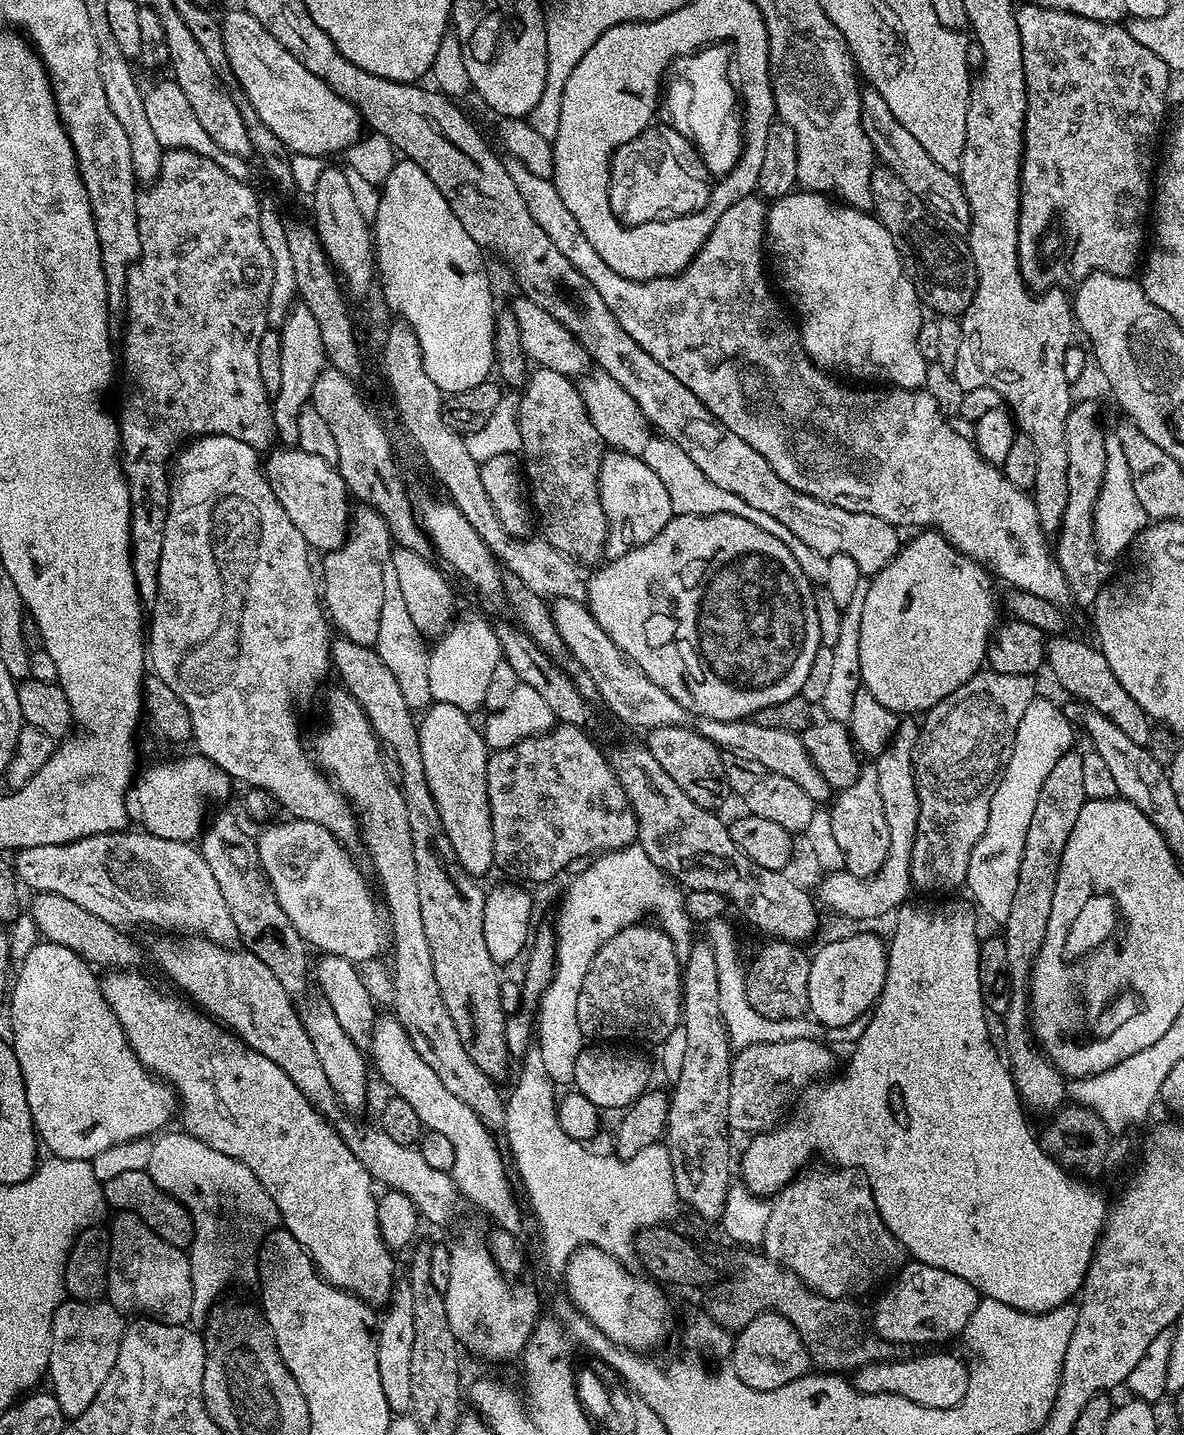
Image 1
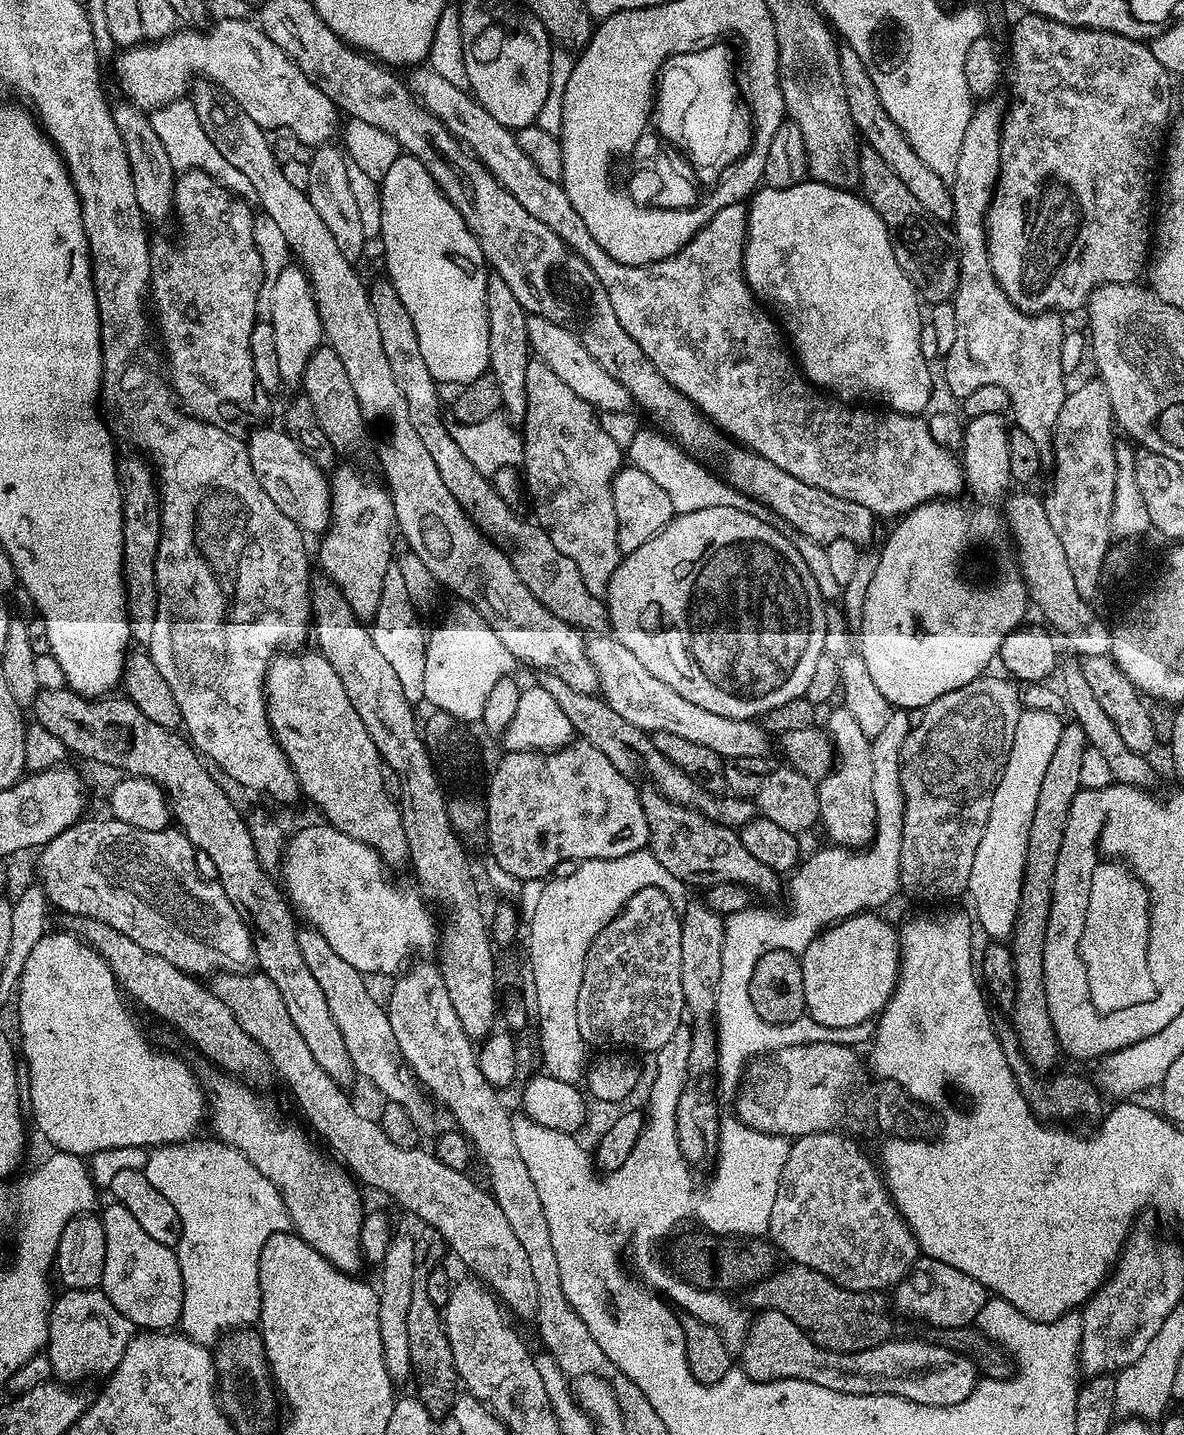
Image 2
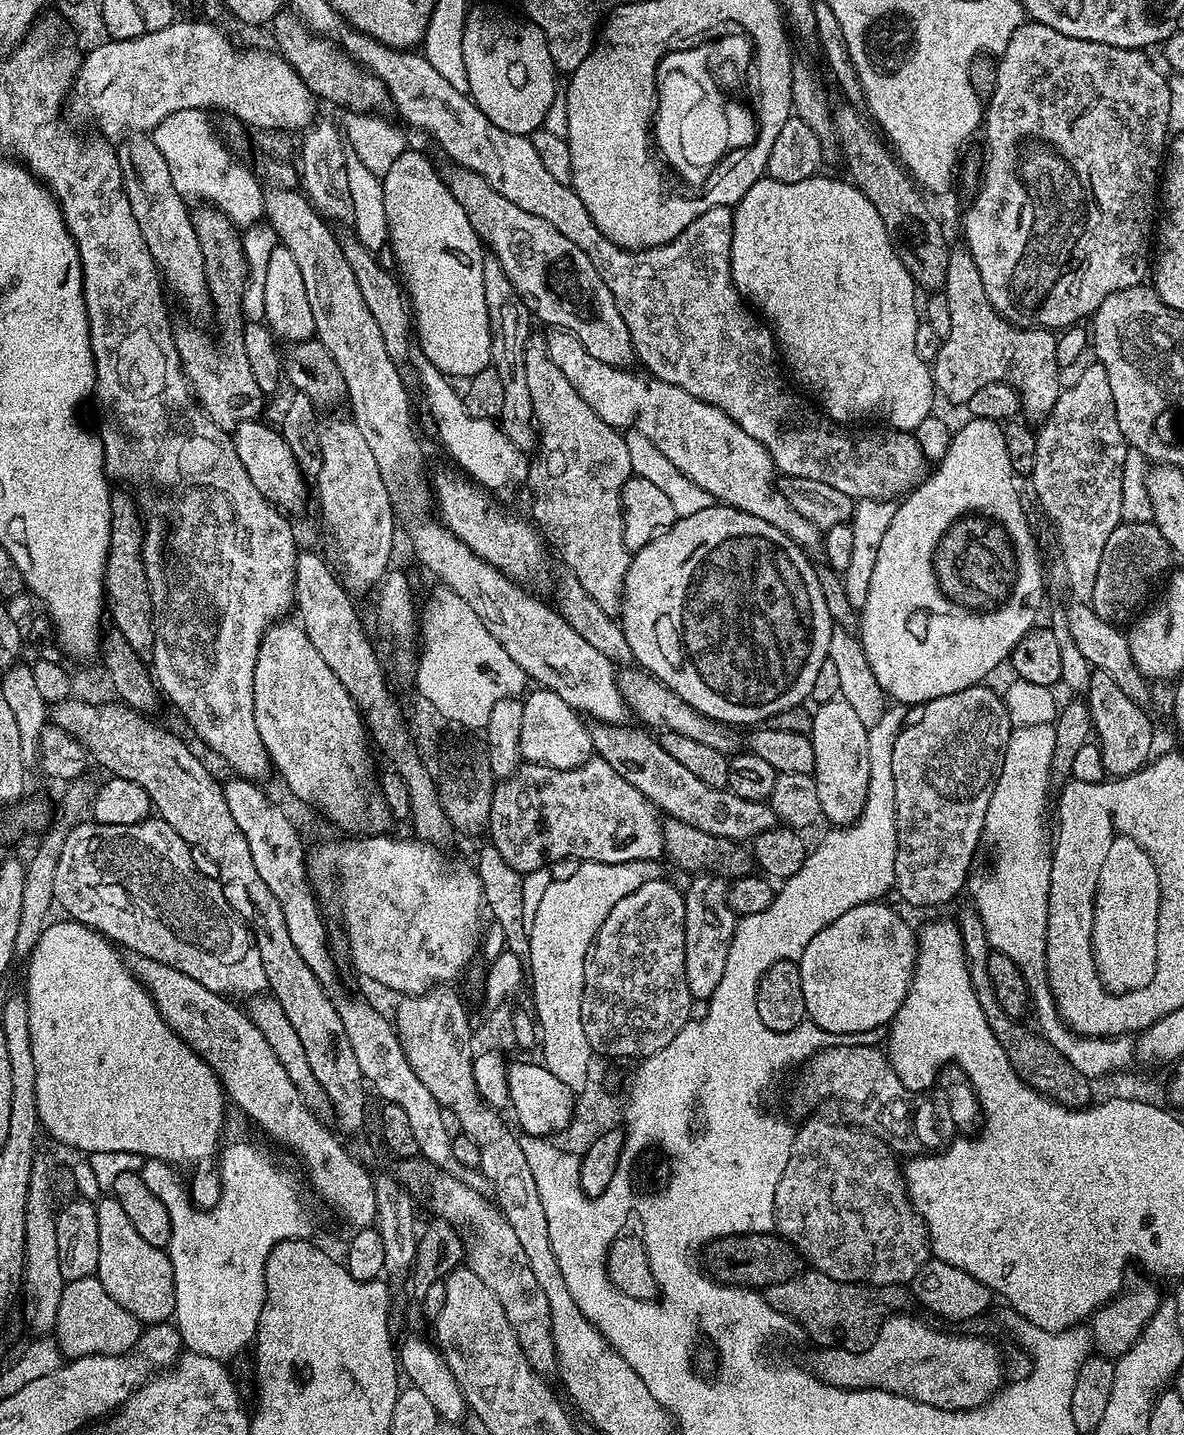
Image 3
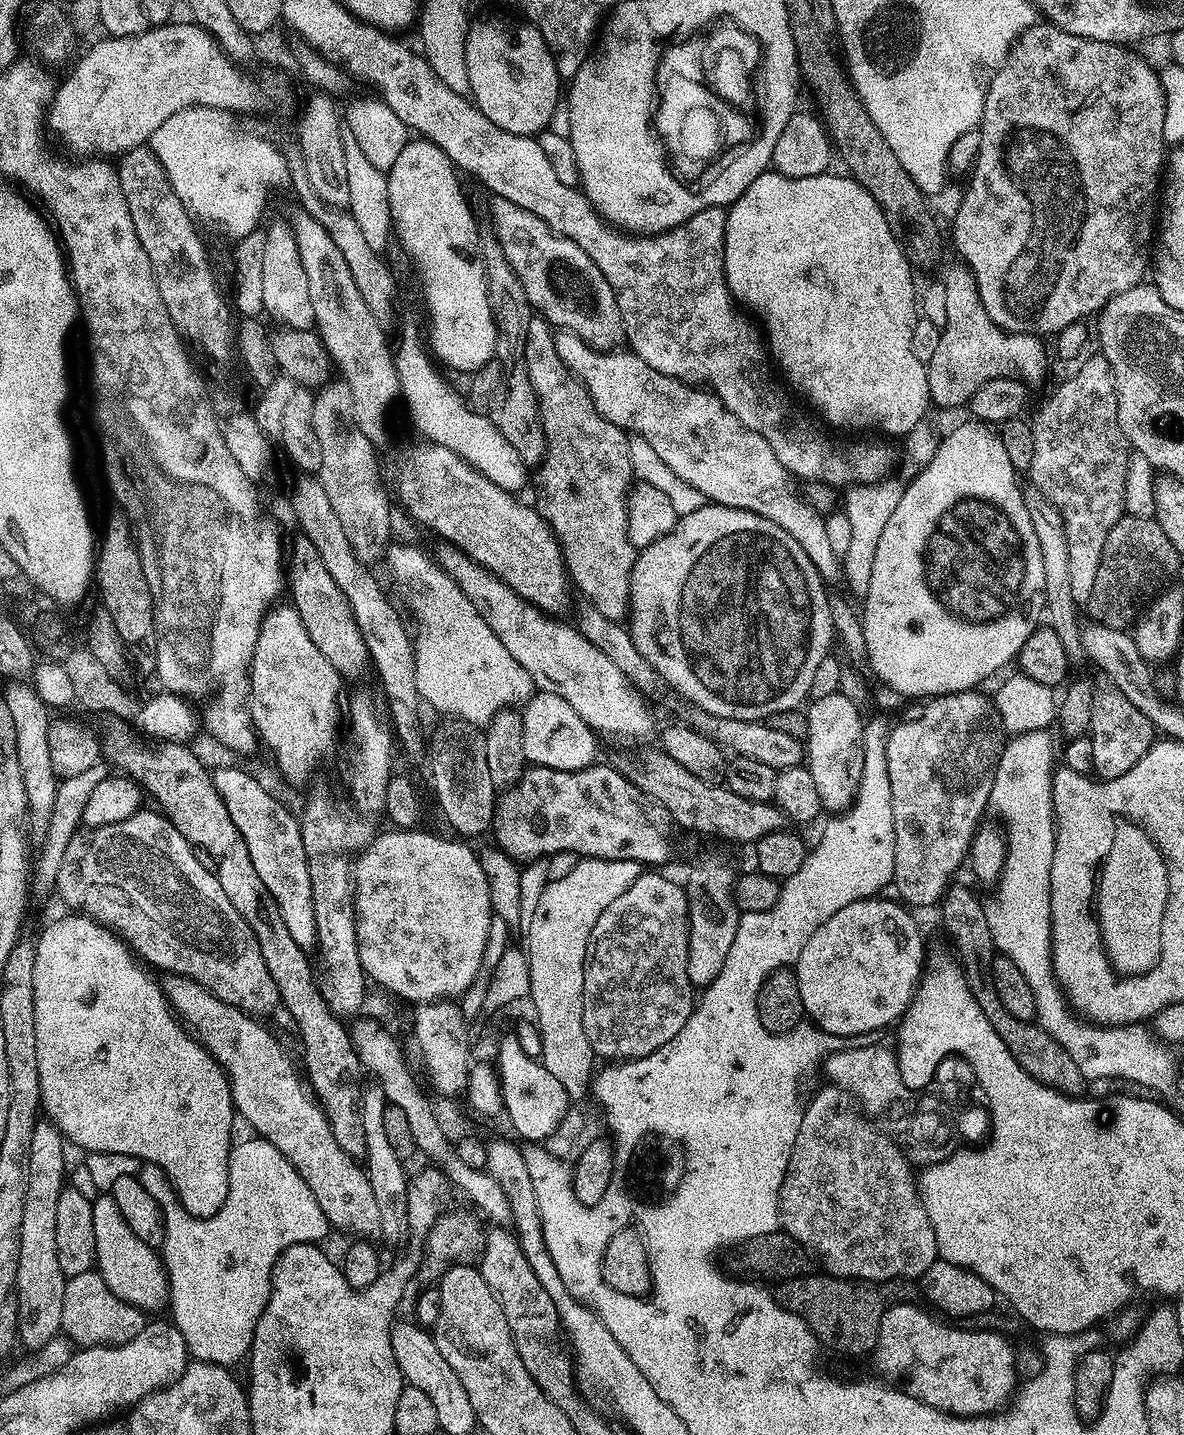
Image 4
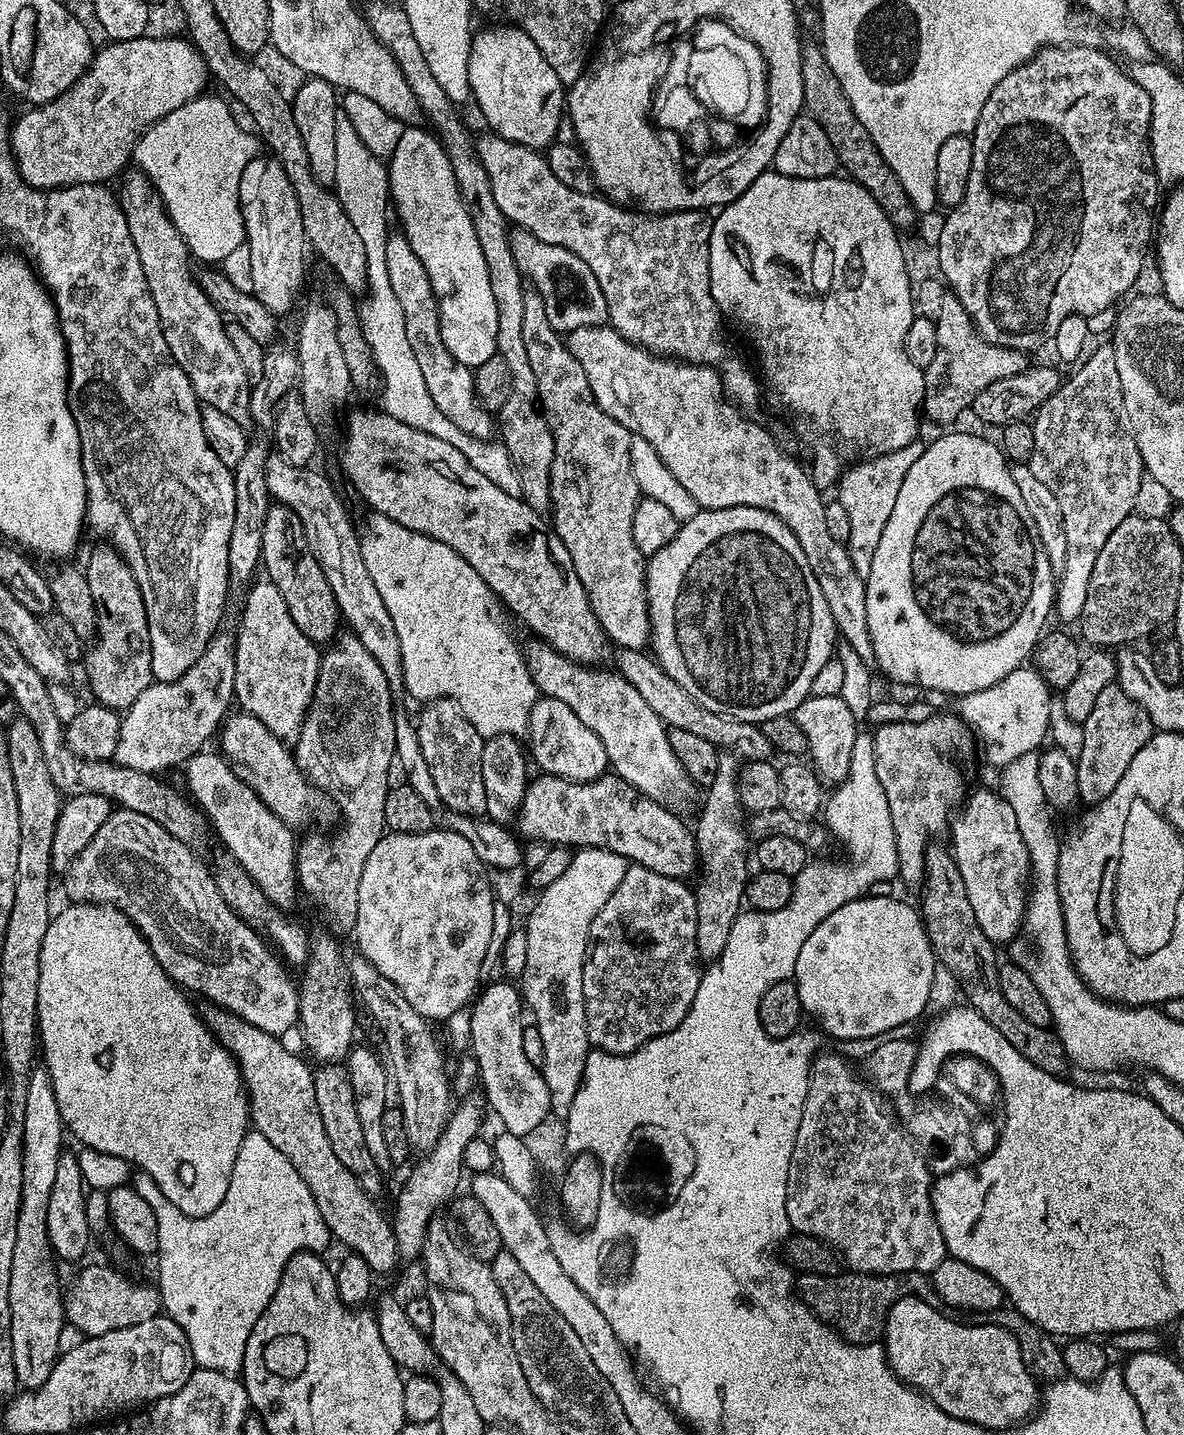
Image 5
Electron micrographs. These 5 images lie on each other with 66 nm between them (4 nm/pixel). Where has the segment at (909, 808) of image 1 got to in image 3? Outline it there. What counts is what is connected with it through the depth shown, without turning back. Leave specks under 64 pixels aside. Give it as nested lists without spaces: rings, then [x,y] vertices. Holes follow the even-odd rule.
[[[873,774],[862,814],[855,824],[836,826],[809,851],[798,874],[779,885],[775,896],[794,918],[810,932],[818,934],[834,918],[840,918],[859,904],[879,901],[893,891],[896,857],[894,822],[894,778],[891,774]]]

